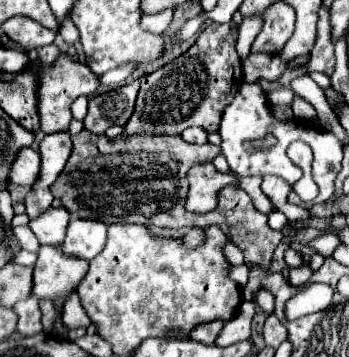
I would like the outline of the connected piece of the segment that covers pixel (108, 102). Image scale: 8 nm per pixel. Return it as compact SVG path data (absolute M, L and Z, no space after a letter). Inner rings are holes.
M131 81L119 89L111 89L103 95L89 99L89 113L83 121L85 129L91 133L105 133L107 127L125 125L133 113L135 97L139 91L139 81Z

